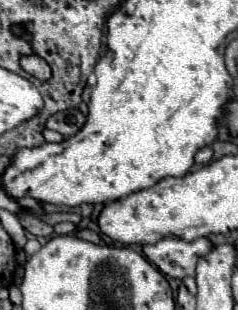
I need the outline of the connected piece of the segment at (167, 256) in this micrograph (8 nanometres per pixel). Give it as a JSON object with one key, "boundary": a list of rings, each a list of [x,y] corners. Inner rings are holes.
{"boundary":[[[163,237],[153,245],[143,245],[145,257],[157,265],[167,277],[183,279],[195,275],[195,265],[199,257],[207,255],[213,249],[213,243],[207,237],[195,241],[183,241],[179,237]]]}

